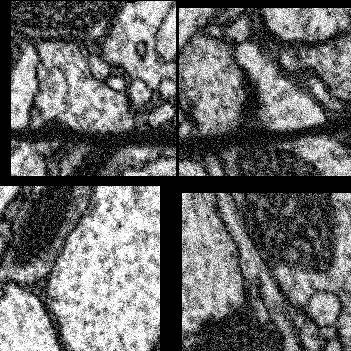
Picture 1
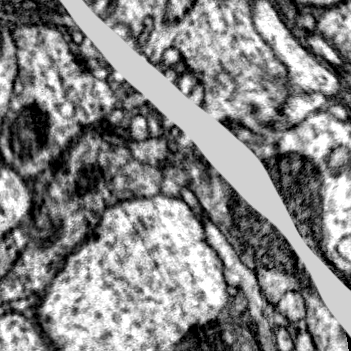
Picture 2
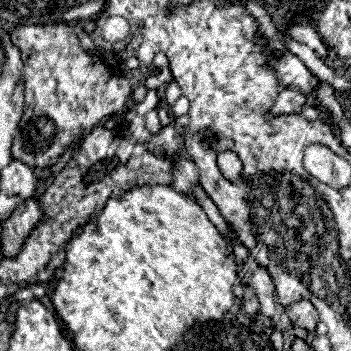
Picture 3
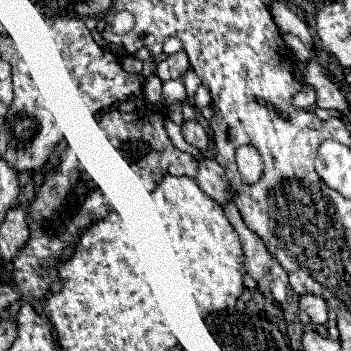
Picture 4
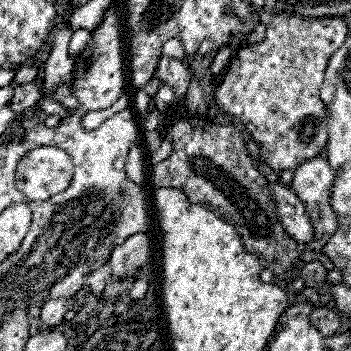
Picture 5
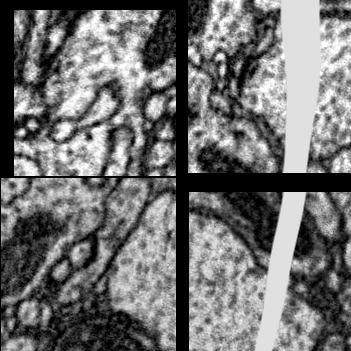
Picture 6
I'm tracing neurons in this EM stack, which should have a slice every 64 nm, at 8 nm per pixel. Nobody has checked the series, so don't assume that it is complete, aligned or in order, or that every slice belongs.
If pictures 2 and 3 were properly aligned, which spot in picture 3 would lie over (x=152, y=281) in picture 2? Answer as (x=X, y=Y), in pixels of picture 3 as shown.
(x=157, y=266)

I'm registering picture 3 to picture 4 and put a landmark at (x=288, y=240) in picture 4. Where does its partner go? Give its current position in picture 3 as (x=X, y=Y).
(x=279, y=246)

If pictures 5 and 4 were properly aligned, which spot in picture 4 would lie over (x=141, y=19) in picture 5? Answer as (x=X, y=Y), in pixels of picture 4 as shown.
(x=198, y=5)

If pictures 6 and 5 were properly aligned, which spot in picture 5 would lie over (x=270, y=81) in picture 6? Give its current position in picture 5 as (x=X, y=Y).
(x=257, y=80)

